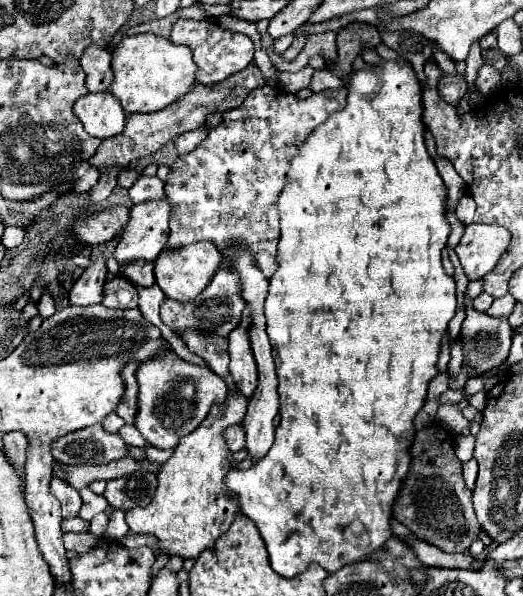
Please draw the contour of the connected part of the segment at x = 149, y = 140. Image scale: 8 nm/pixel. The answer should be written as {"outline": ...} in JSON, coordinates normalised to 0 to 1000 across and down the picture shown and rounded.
{"outline":[[[488,106],[472,109],[465,119],[449,122],[446,129],[438,129],[426,139],[415,139],[407,146],[392,146],[392,143],[377,139],[358,156],[358,163],[346,163],[346,169],[331,169],[331,176],[323,176],[323,180],[315,180],[315,183],[308,183],[300,190],[247,193],[243,206],[239,206],[239,216],[228,227],[197,233],[189,250],[185,250],[185,257],[178,260],[178,267],[170,273],[182,277],[189,287],[197,287],[197,284],[205,284],[212,277],[239,280],[247,273],[258,273],[266,263],[277,263],[277,260],[289,260],[289,257],[304,253],[308,243],[315,243],[319,237],[335,233],[338,227],[388,213],[396,193],[426,190],[426,186],[457,180],[465,173],[465,163],[472,163],[476,153],[484,153],[484,149],[491,149],[499,143],[507,143],[507,136],[503,136],[503,126],[499,126],[499,119],[495,119],[495,112]]]}

